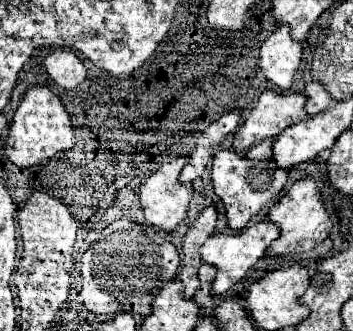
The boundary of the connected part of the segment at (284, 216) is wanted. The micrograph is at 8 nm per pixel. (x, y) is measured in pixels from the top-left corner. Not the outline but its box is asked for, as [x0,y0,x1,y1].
[267,177,331,255]

